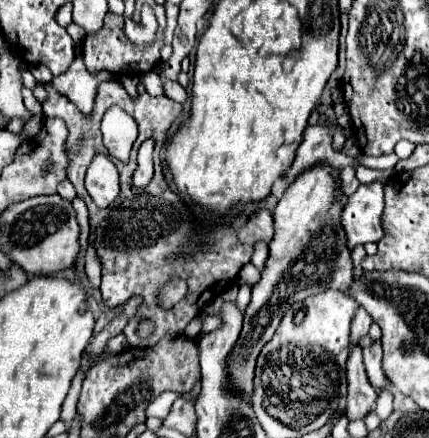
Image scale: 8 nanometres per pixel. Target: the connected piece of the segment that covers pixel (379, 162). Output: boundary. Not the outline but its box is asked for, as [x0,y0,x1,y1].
[355,153,399,169]

